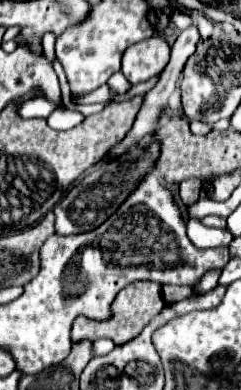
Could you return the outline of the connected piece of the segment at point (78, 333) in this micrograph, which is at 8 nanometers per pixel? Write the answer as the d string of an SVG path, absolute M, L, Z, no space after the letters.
M135 281L127 287L123 287L115 301L111 303L111 317L108 321L95 321L85 316L79 316L73 321L71 327L71 341L79 343L79 341L95 341L95 339L111 339L115 345L123 345L131 339L135 339L143 327L149 323L149 319L153 319L157 315L157 311L163 307L163 297L161 297L161 285L153 281Z

